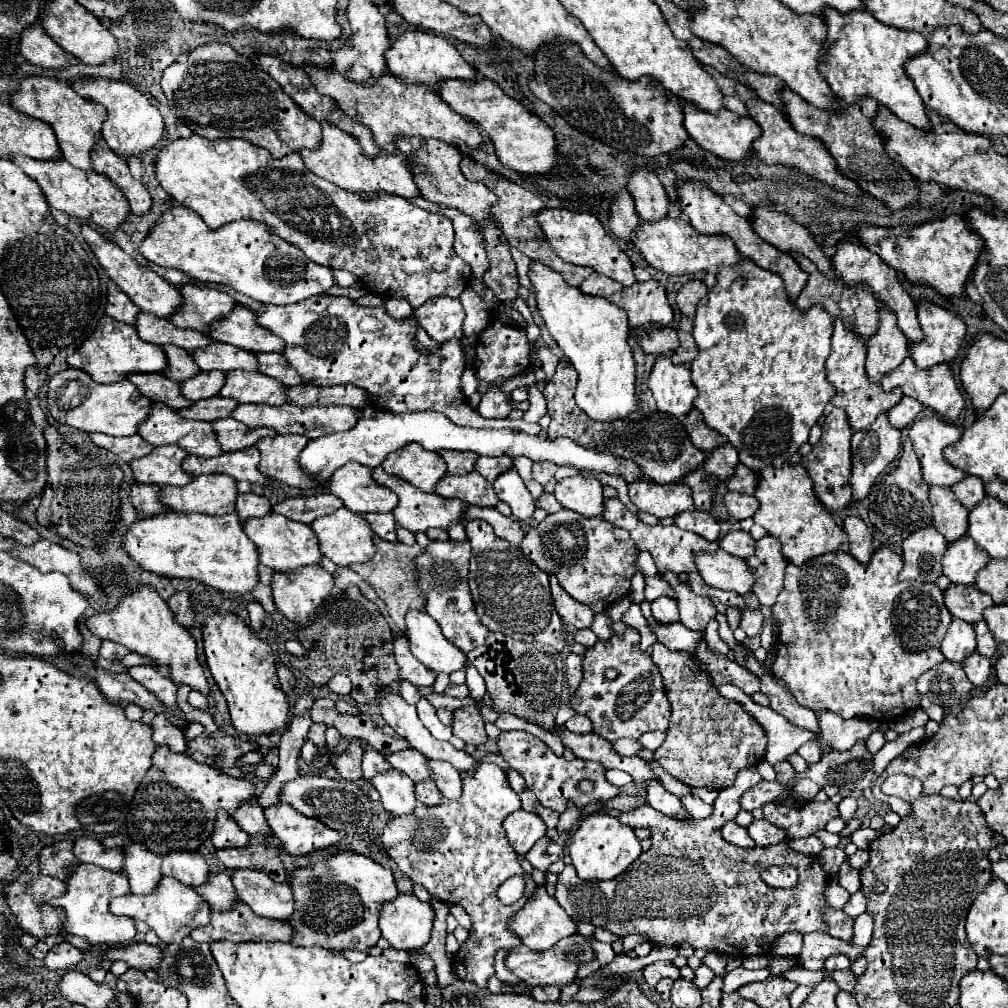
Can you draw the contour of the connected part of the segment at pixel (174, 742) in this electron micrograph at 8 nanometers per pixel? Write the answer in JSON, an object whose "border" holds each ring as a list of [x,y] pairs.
{"border":[[[155,714],[155,718],[151,720],[151,728],[153,728],[153,742],[155,744],[169,744],[169,748],[173,748],[173,752],[187,750],[181,728],[177,728],[175,724],[169,724],[165,714]]]}

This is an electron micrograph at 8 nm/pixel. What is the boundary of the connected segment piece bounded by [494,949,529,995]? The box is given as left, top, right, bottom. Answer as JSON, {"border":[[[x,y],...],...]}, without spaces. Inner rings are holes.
{"border":[[[500,949],[498,950],[496,957],[495,957],[495,976],[504,983],[509,984],[523,984],[525,988],[527,988],[527,995],[529,995],[529,988],[528,985],[525,984],[520,978],[517,978],[505,965],[504,960],[508,953],[508,950],[506,949]]]}

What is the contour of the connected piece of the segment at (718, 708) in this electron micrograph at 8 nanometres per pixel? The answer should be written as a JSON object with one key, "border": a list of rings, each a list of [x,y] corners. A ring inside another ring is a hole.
{"border":[[[655,642],[651,658],[661,668],[663,684],[673,708],[667,738],[663,746],[657,748],[655,762],[687,786],[705,786],[711,790],[731,786],[741,768],[755,766],[763,758],[767,748],[765,730],[739,702],[723,698],[709,684],[707,674],[697,668],[689,652],[675,652],[661,642]]]}

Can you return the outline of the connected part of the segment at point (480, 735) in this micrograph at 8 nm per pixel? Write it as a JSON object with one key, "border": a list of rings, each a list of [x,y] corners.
{"border":[[[461,706],[453,712],[453,734],[461,738],[465,744],[481,746],[487,742],[485,722],[481,712],[475,706]]]}

